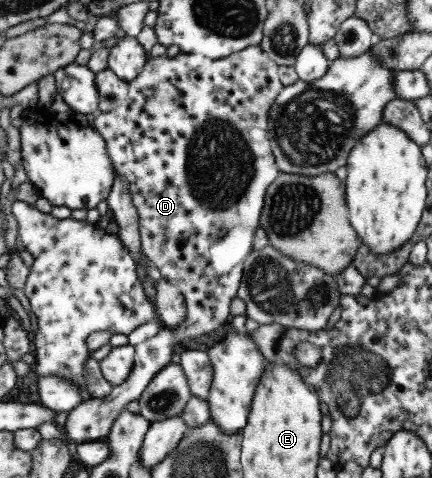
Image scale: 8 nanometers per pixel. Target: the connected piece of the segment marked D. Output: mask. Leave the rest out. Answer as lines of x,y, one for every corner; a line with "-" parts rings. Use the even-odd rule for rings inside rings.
258,45
214,60
185,53
173,57
147,56
141,68
142,71
127,82
127,96
123,101
111,110
97,112
92,128
105,141
115,175
122,175
128,185
131,203
137,212
141,253
160,272
160,278
182,294
186,315
180,325
162,325
157,335
133,347
130,373
122,383
112,386
104,399
82,400
67,412
63,432
74,445
102,440
118,412
124,410
129,401
138,399
154,374
170,362
173,346
182,346
183,338
208,334
226,322
229,303
237,297
246,255
253,251
252,241
259,226
266,188
280,172
268,145
267,121
268,109
283,85
276,63

